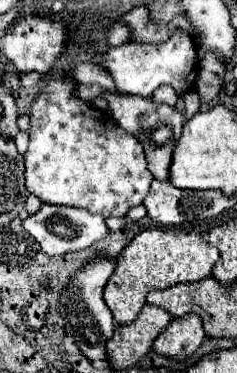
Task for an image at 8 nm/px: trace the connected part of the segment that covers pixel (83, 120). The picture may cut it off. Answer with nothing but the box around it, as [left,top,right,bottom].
[24,81,152,217]

